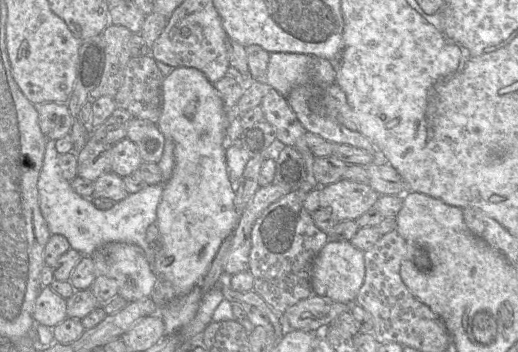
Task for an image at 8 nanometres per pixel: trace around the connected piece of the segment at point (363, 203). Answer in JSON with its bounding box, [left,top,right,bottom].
[319,179,380,223]

